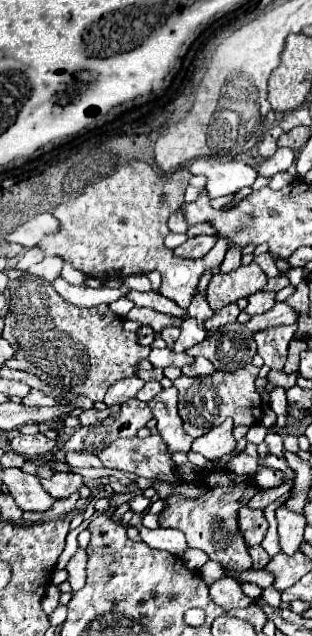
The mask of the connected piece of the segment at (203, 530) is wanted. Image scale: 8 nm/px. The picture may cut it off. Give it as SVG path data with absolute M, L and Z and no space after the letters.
M217 470L217 476L205 476L199 478L199 482L203 482L209 492L197 500L183 496L165 498L167 508L161 512L161 526L181 530L187 538L189 548L203 550L209 556L209 560L217 560L229 570L251 570L251 556L237 528L237 510L245 506L249 498L259 490L253 482L253 476L243 478L229 470Z

